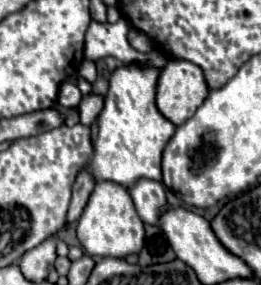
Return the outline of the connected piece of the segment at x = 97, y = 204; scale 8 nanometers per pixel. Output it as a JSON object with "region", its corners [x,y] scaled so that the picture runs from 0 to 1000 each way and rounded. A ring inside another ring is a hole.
{"region":[[[368,625],[337,716],[314,758],[299,765],[291,821],[314,870],[345,898],[475,905],[483,891],[529,891],[552,863],[552,779],[529,765],[490,667],[444,639],[391,632],[391,625]]]}

